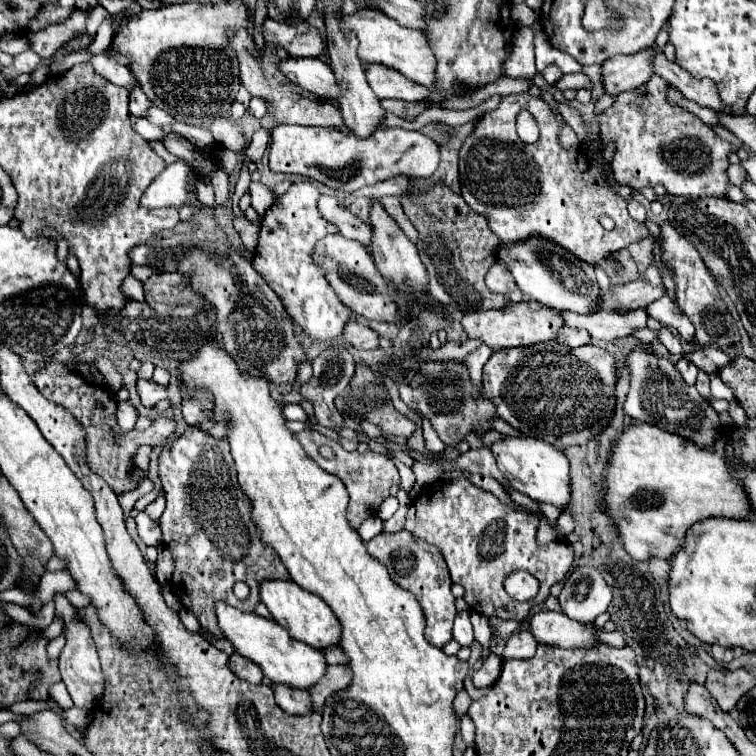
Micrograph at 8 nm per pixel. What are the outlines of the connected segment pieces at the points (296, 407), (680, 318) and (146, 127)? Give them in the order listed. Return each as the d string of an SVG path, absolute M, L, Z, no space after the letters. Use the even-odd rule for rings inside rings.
M286 404L282 412L288 420L306 422L308 419L308 415L299 404Z
M664 294L660 300L652 302L646 306L646 314L654 320L658 320L660 324L664 326L672 326L680 332L680 336L690 342L692 336L694 336L694 326L690 324L690 320L680 312L676 310L676 304L670 300L668 294Z
M132 116L132 128L134 128L144 140L160 140L160 138L164 136L164 132L162 132L160 126L154 126L154 124L150 124L148 120L138 118L138 116Z

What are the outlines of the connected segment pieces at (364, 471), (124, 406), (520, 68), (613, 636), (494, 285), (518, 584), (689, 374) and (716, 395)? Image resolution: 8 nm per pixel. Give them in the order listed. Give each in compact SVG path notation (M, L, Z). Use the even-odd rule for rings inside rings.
M304 430L298 434L300 444L306 448L306 452L310 454L312 460L318 462L318 466L326 466L326 470L332 470L332 474L338 474L340 480L346 484L346 490L350 494L350 504L348 504L348 522L352 528L358 528L364 520L372 518L378 514L378 508L382 504L382 500L388 498L388 490L390 486L400 482L400 474L396 472L396 466L390 458L386 456L378 456L378 454L356 454L356 452L346 452L338 442L332 442L328 438L322 438L320 434L312 434L312 430ZM314 436L318 436L318 440L314 440ZM318 446L330 446L336 454L336 460L326 460L324 456L318 454Z
M120 402L116 418L118 418L118 426L122 428L122 432L130 432L138 420L138 414L128 402Z
M534 24L530 28L518 28L514 38L512 38L512 54L504 62L504 74L512 78L526 78L526 76L536 76L536 66L534 66L534 36L542 32L540 24Z
M600 630L597 632L597 636L599 640L605 644L610 644L611 646L622 648L626 645L623 637L620 635L618 631L613 632L605 632L604 630Z
M494 264L488 274L486 274L486 286L492 292L504 294L508 298L508 302L520 302L522 300L522 292L516 288L514 280L510 280L510 274L506 272L506 268L502 268L502 264Z
M524 570L512 572L512 574L506 578L504 586L506 586L506 592L508 592L514 600L518 600L518 602L530 602L530 600L534 600L536 594L538 594L538 588L540 588L538 580L536 580L532 574L524 572Z
M680 358L678 362L678 370L682 372L682 378L686 380L686 384L694 384L696 382L696 376L698 376L698 366L696 364L692 364L690 360L686 360L686 358Z
M711 373L710 375L710 389L712 400L726 400L727 402L731 402L734 399L734 394L724 382L720 378L718 373Z

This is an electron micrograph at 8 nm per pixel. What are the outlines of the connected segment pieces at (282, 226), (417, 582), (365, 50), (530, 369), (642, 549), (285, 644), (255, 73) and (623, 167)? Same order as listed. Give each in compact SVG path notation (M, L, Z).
M298 182L292 184L290 190L268 208L260 226L260 238L254 252L254 268L280 296L290 322L296 324L298 330L310 340L324 340L330 344L336 336L342 334L342 324L348 322L352 312L338 300L330 284L326 284L322 270L312 262L316 240L336 232L332 224L318 216L318 196L320 192L312 182Z
M406 530L396 534L380 534L374 540L370 540L366 546L374 558L386 564L392 580L398 582L402 588L410 590L420 602L426 622L430 624L430 644L436 648L442 648L444 644L448 644L452 640L452 620L456 616L456 608L454 608L454 596L450 592L452 580L438 548L422 540L416 540Z
M358 10L354 14L344 16L342 20L342 32L354 32L360 46L358 46L358 58L364 64L382 64L388 66L396 72L400 72L402 76L406 76L408 80L430 88L434 84L434 68L436 68L436 60L434 54L430 52L428 44L426 44L426 36L422 36L420 30L412 30L412 28L404 28L400 26L396 20L390 20L388 16L382 16L382 12L378 10Z
M552 340L526 348L506 348L502 352L494 352L486 362L482 392L496 406L498 418L522 434L538 436L562 450L566 446L584 444L608 424L614 412L614 358L606 350L590 344L570 348Z
M636 422L624 430L612 446L612 454L606 466L606 488L602 492L602 508L612 518L620 544L634 560L664 558L668 560L680 548L680 542L688 528L702 518L746 518L750 512L746 494L732 480L726 460L722 456L722 446L714 450L700 450L680 436L662 432L654 424Z
M216 602L216 618L218 626L222 630L222 636L234 646L234 652L246 660L252 660L258 664L264 672L264 676L274 684L290 684L300 690L308 690L312 684L320 680L320 676L326 672L326 662L322 652L314 650L312 646L306 646L300 640L294 640L280 624L274 620L262 618L254 612L246 614L240 612L234 606L228 606L224 602Z
M230 30L230 38L228 42L232 44L232 50L238 56L238 68L240 68L240 80L244 84L244 88L258 98L264 98L268 106L272 106L272 118L264 116L262 118L262 126L270 128L272 122L280 122L280 124L304 124L304 126L332 126L332 128L344 128L342 126L342 114L332 108L330 104L326 104L324 100L320 100L318 96L300 90L296 84L290 84L290 80L286 80L286 76L282 76L278 72L278 62L286 60L288 54L272 44L266 44L264 50L264 58L258 58L258 50L254 44L254 38L248 34L248 30Z
M654 74L638 90L622 92L614 104L596 118L602 144L610 140L616 144L612 156L614 180L634 190L662 184L672 196L726 198L730 144L720 140L694 114L670 106L666 102L666 88L668 82Z

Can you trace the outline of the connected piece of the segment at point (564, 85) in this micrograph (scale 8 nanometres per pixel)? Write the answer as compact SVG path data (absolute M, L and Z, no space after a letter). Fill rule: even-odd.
M564 74L562 76L562 80L558 80L558 84L554 84L552 86L554 90L560 90L560 92L564 92L564 90L574 90L574 88L590 88L590 80L588 80L588 76L584 76L584 74Z

